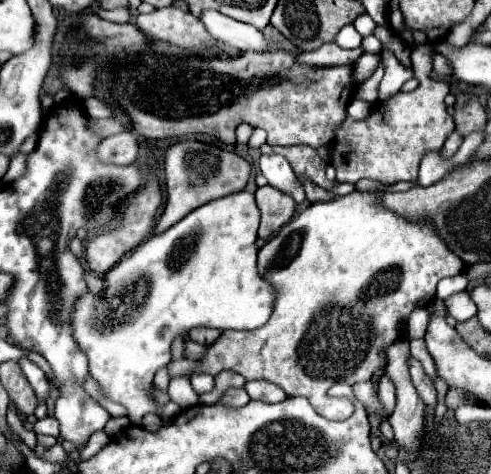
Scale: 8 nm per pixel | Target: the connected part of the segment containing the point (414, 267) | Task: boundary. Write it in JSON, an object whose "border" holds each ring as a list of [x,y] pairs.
{"border":[[[356,190],[348,196],[342,196],[342,198],[336,198],[330,202],[310,204],[302,214],[298,214],[292,222],[288,222],[274,238],[270,238],[264,244],[264,248],[260,248],[260,252],[258,252],[258,270],[260,270],[260,276],[276,288],[276,306],[274,306],[272,318],[268,320],[266,326],[250,330],[250,332],[224,330],[222,336],[210,346],[210,350],[202,358],[202,366],[196,372],[206,372],[206,374],[216,376],[222,370],[232,370],[232,372],[242,374],[246,380],[268,380],[268,382],[278,384],[288,396],[306,396],[320,416],[324,416],[328,420],[346,420],[354,412],[352,402],[348,398],[330,398],[328,388],[340,380],[348,380],[350,386],[356,382],[366,382],[378,368],[386,368],[386,350],[402,336],[402,330],[404,330],[402,326],[404,326],[406,318],[410,316],[410,312],[418,306],[428,306],[434,300],[432,296],[436,296],[436,284],[442,278],[456,276],[456,274],[464,272],[464,268],[466,268],[466,264],[444,244],[442,236],[430,224],[430,220],[426,220],[426,218],[410,220],[404,216],[398,216],[380,204],[380,196],[382,196],[382,190]]]}

